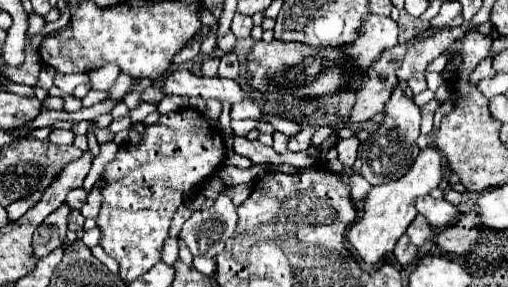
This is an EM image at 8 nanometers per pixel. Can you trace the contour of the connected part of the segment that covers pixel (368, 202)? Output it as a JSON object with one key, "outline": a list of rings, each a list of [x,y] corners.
{"outline":[[[423,148],[415,160],[415,164],[411,166],[411,170],[399,178],[397,182],[387,182],[381,186],[373,186],[373,190],[369,192],[369,196],[365,198],[365,214],[359,222],[353,224],[353,228],[347,234],[347,240],[351,244],[351,248],[357,250],[357,254],[361,256],[361,260],[365,264],[375,264],[379,262],[387,252],[391,252],[397,244],[397,240],[405,234],[407,226],[413,222],[413,218],[417,216],[415,210],[415,200],[419,196],[427,196],[431,194],[435,188],[439,188],[441,180],[445,174],[445,164],[443,164],[443,156],[437,148]]]}

